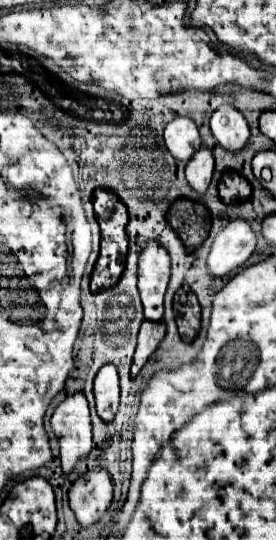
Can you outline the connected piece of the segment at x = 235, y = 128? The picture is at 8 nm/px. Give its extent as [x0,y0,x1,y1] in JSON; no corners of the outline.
[211,104,249,152]

